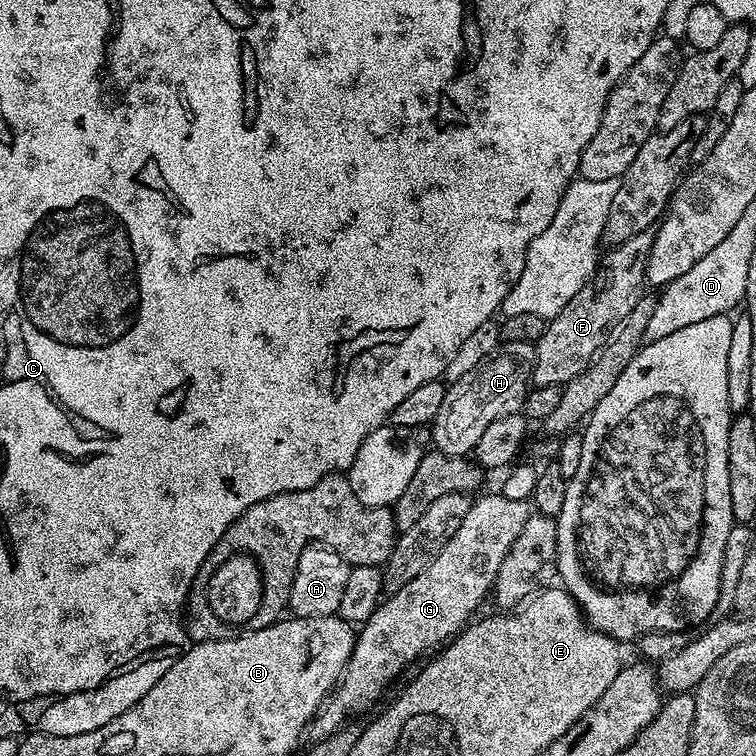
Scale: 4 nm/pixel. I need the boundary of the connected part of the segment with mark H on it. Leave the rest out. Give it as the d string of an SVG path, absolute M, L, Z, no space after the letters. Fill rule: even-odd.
M510 340L501 345L497 352L490 353L481 364L474 365L469 372L462 373L453 384L447 385L446 394L442 398L442 410L438 410L430 425L432 440L436 443L433 444L435 451L445 452L447 456L467 457L474 452L478 440L492 422L497 421L498 418L505 418L506 415L519 413L523 409L524 400L530 391L535 347L526 340Z

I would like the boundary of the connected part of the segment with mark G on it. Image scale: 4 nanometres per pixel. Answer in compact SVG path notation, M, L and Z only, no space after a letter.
M502 494L479 496L473 499L470 514L462 518L462 526L454 530L454 538L450 538L450 542L442 546L438 558L434 558L434 562L430 562L430 566L426 566L426 570L418 574L418 578L410 578L406 586L402 586L387 598L381 599L374 614L370 614L367 622L356 632L356 645L346 662L343 674L340 675L340 683L333 688L332 695L324 701L323 708L317 712L316 717L306 729L309 741L325 740L327 736L333 736L349 722L355 721L352 720L355 716L370 711L383 698L384 691L391 686L395 676L402 675L415 660L423 661L429 653L447 644L453 636L459 636L473 619L472 611L487 596L489 599L498 570L510 546L514 546L514 538L518 538L518 534L522 532L522 526L528 521L530 504L526 500L511 500Z

